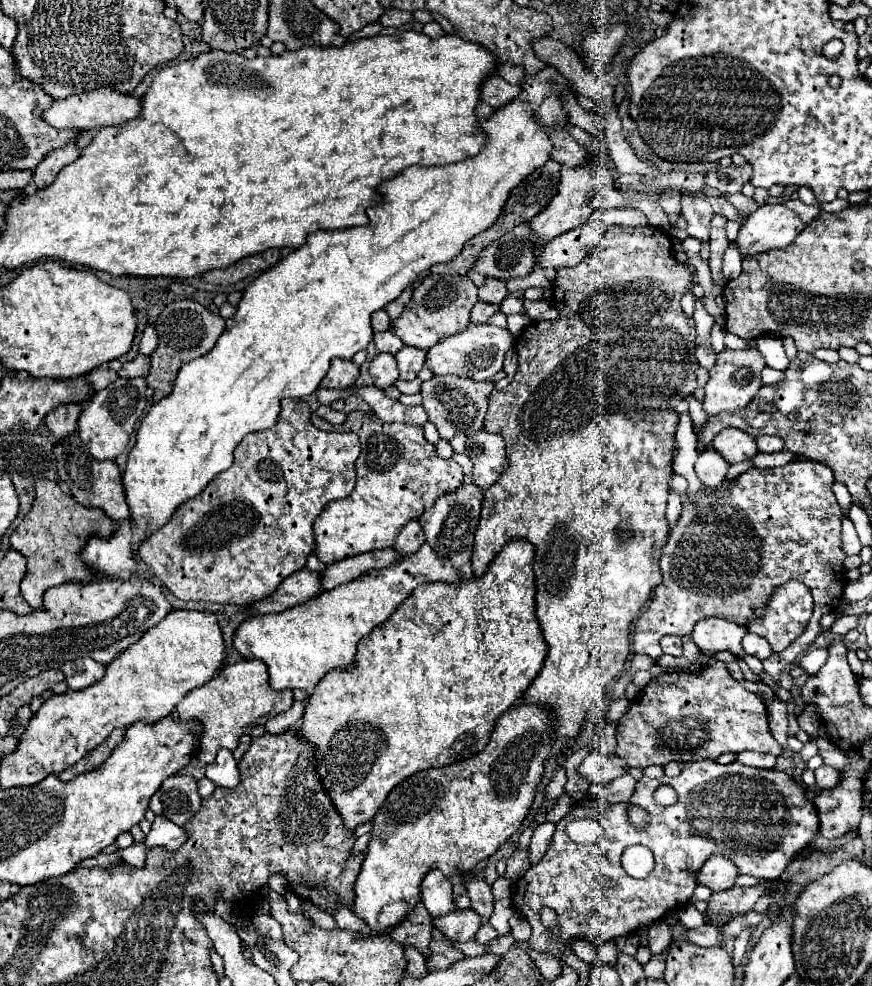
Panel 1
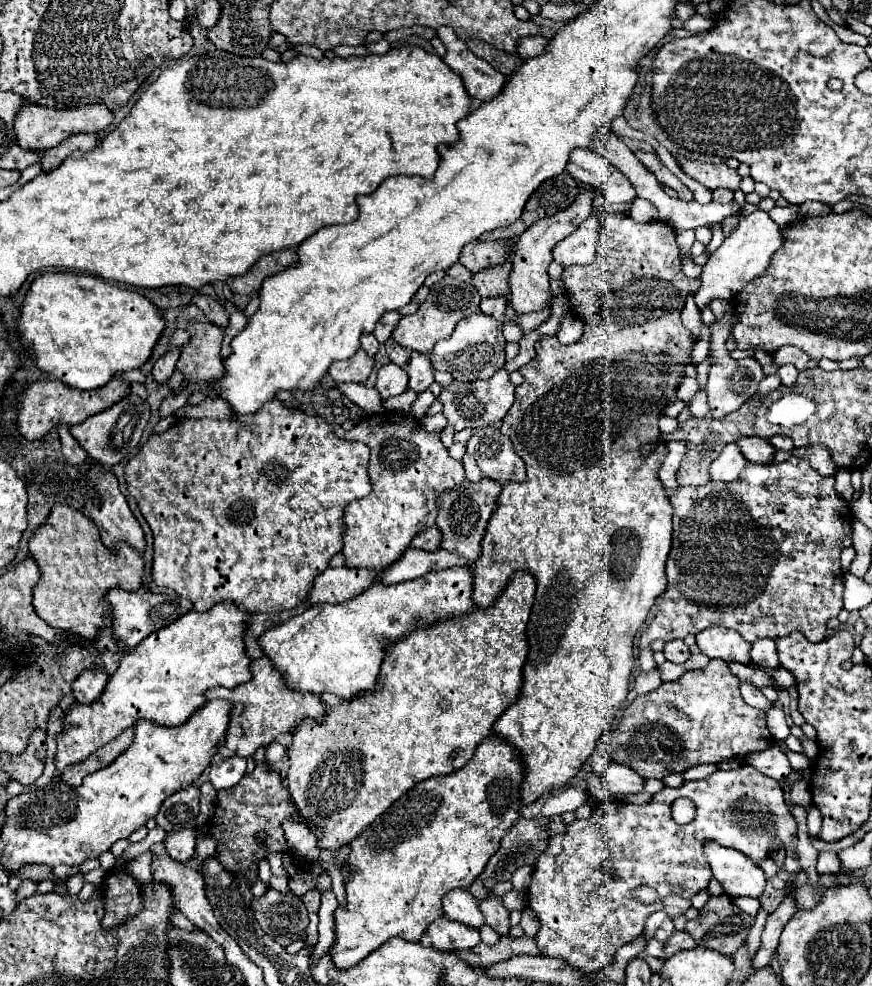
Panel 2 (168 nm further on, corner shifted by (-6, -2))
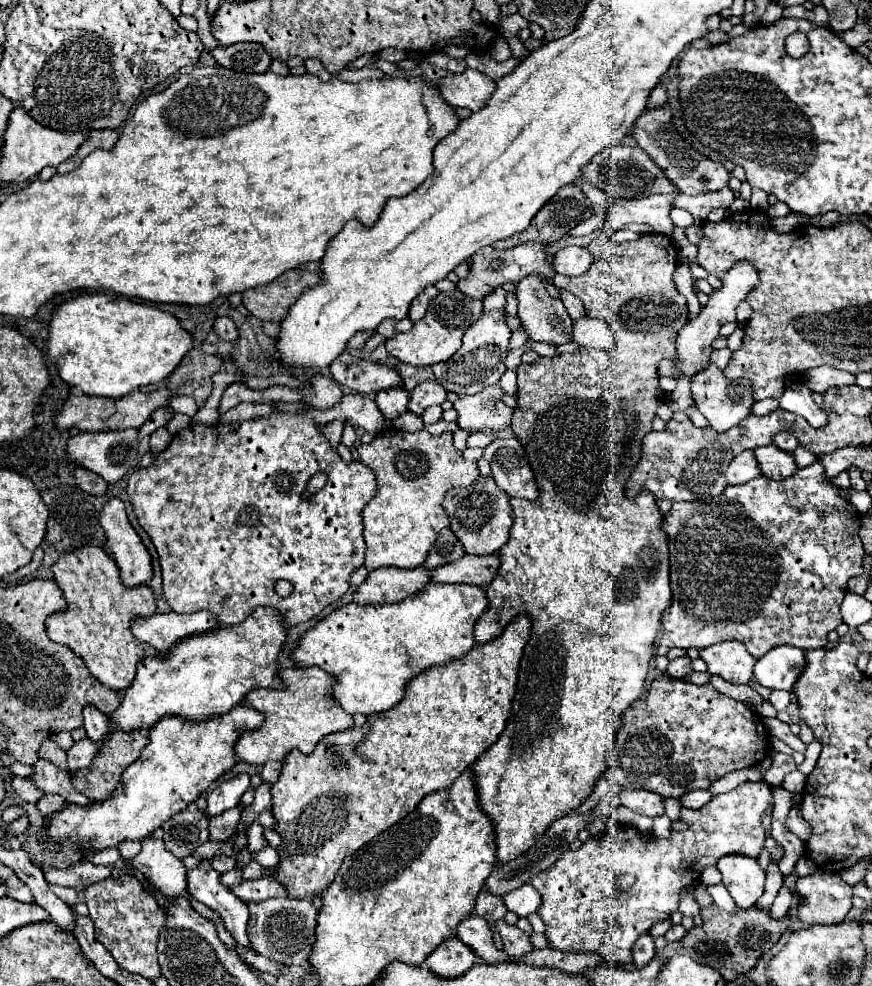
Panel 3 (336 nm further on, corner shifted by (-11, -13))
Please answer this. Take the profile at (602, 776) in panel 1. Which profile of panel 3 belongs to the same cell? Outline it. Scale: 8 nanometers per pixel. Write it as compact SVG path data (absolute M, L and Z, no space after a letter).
M643 789L621 791L621 805L637 811L639 815L647 815L647 817L659 817L665 813L663 797L659 797L657 793L647 793Z

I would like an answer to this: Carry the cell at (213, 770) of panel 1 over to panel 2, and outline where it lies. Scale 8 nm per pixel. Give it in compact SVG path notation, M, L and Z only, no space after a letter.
M224 758L224 760L216 760L210 766L210 782L216 790L226 790L236 786L242 776L246 772L246 758Z

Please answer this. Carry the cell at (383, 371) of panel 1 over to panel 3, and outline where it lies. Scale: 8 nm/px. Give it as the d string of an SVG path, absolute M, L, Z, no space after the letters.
M389 389L389 391L379 391L375 395L375 405L387 423L403 415L407 411L407 403L409 403L409 395L405 389Z

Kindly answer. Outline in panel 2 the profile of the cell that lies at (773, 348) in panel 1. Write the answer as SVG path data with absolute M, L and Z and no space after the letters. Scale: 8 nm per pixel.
M784 364L778 368L778 376L782 378L782 384L784 386L790 386L796 382L796 376L798 376L798 370L794 364Z

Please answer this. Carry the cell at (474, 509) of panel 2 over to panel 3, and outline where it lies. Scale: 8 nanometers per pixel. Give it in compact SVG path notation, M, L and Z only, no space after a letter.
M477 477L467 487L449 489L445 495L443 507L449 513L451 529L463 543L465 553L491 555L491 553L497 553L507 543L509 529L513 523L509 495L495 485L493 477Z

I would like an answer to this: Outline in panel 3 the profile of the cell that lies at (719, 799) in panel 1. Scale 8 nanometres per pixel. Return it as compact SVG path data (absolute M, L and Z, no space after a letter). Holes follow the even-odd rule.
M759 781L759 783L743 783L743 785L739 785L737 789L733 789L733 791L729 791L729 793L723 793L723 795L715 795L705 807L701 807L701 809L697 809L697 811L693 811L693 809L681 809L681 819L679 821L675 821L673 825L671 825L671 837L669 839L659 839L659 837L655 837L653 833L641 833L639 829L633 829L633 827L615 827L615 829L609 829L607 833L601 833L601 835L595 835L595 837L591 837L589 841L585 841L577 851L565 851L557 861L555 861L555 865L551 865L549 869L545 869L543 873L537 873L533 879L531 879L531 885L541 893L541 897L543 897L543 905L539 907L539 917L543 919L543 923L545 923L545 935L547 935L547 939L549 939L549 945L551 947L555 947L555 949L561 949L561 951L593 951L593 953L599 953L601 957L605 957L605 961L607 963L613 963L613 965L619 965L619 967L625 967L625 965L629 965L633 959L631 959L631 947L633 947L633 943L637 941L637 937L639 935L643 935L643 933L647 933L649 929L651 929L651 925L653 923L657 923L657 921L663 921L663 919L669 919L669 915L677 909L677 905L679 905L679 891L681 889L685 889L685 887L689 887L691 883L695 883L695 881L699 881L699 871L705 867L705 865L715 865L717 861L719 861L719 857L723 857L723 855L727 855L727 853L743 853L743 855L749 855L749 857L759 857L759 851L763 849L763 843L765 843L765 831L763 831L763 827L761 827L761 815L763 815L763 811L767 809L767 807L771 807L773 805L773 793L771 793L771 785L767 785L765 781ZM623 873L635 873L635 877L637 877L637 881L631 885L631 887L627 887L627 889L617 889L617 877L619 875L623 875Z

